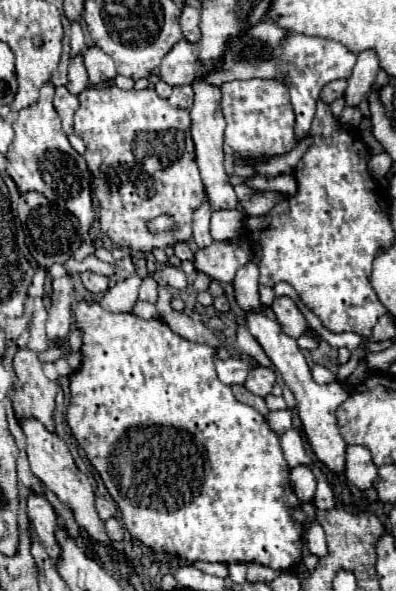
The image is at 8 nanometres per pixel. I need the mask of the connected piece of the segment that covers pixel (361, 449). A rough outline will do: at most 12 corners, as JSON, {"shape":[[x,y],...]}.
{"shape":[[346,446],[346,478],[360,490],[378,480],[366,446]]}

